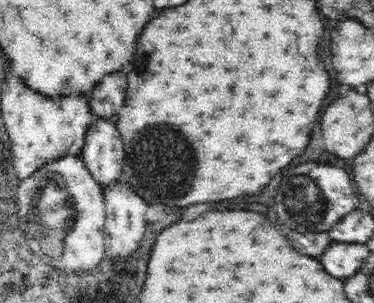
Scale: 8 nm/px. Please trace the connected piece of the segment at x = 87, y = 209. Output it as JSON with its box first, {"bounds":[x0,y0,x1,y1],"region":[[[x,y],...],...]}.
{"bounds":[19,154,106,280],"region":[[[66,154],[41,165],[30,177],[19,182],[19,228],[25,233],[29,247],[43,263],[57,269],[65,280],[85,276],[102,261],[105,239],[106,206],[103,187],[93,179],[81,155]]]}

